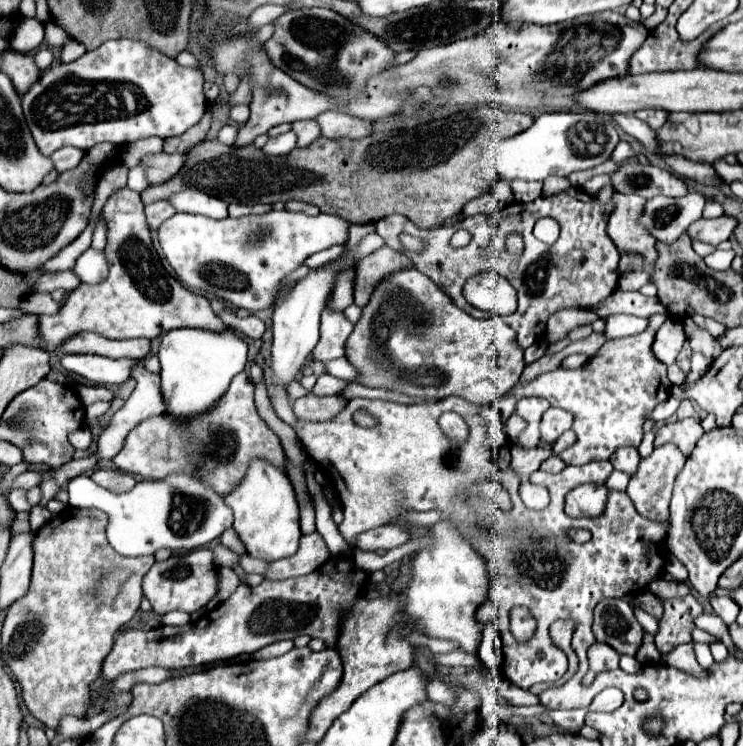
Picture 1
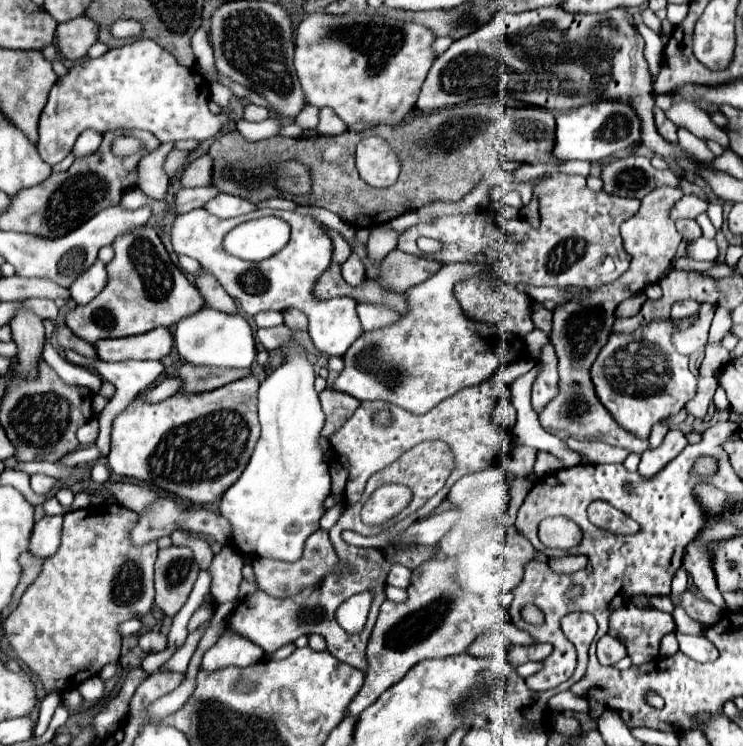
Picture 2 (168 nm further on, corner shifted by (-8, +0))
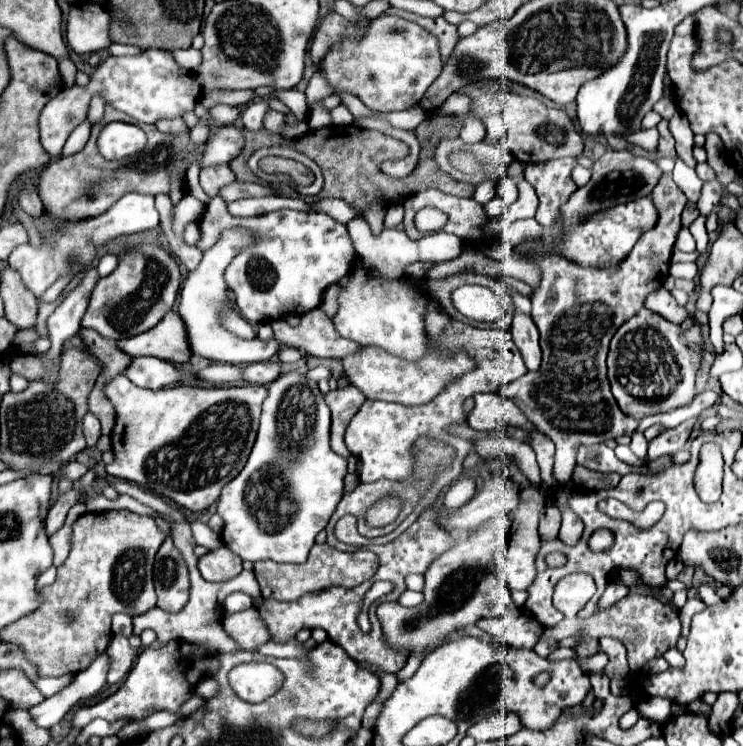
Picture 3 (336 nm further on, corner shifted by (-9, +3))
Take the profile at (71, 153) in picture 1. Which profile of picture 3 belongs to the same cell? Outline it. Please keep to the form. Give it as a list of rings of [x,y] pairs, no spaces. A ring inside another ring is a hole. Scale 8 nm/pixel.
[[[96,98],[94,102],[90,102],[88,120],[94,126],[94,124],[100,124],[102,122],[102,116],[104,116],[104,102],[102,102],[102,98]]]

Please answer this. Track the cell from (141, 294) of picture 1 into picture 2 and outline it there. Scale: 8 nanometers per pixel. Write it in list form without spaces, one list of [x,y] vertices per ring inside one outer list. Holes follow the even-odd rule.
[[[145,225],[129,235],[117,237],[113,249],[115,257],[107,265],[109,281],[105,289],[91,303],[67,313],[67,327],[81,339],[95,343],[99,339],[129,337],[157,327],[171,327],[205,305],[197,287],[171,263],[153,227]]]

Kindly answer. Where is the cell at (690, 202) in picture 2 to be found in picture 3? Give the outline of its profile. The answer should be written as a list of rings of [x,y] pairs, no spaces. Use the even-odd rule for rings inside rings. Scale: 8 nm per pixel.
[[[676,158],[676,168],[678,172],[674,172],[674,182],[676,186],[686,194],[688,202],[696,204],[698,198],[700,198],[700,190],[702,190],[702,180],[696,176],[694,168],[686,166],[680,158]]]

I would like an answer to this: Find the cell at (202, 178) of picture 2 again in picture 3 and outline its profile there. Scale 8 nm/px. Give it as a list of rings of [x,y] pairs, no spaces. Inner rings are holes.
[[[218,164],[218,166],[206,166],[200,170],[200,186],[204,192],[212,198],[218,194],[218,190],[226,184],[234,182],[234,174],[228,168],[228,164]]]

